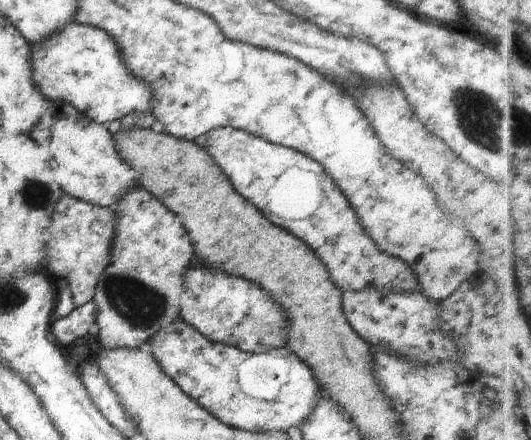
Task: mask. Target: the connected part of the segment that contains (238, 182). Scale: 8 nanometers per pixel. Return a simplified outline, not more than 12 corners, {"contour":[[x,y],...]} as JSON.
{"contour":[[234,127],[194,142],[341,291],[421,290],[311,156]]}

